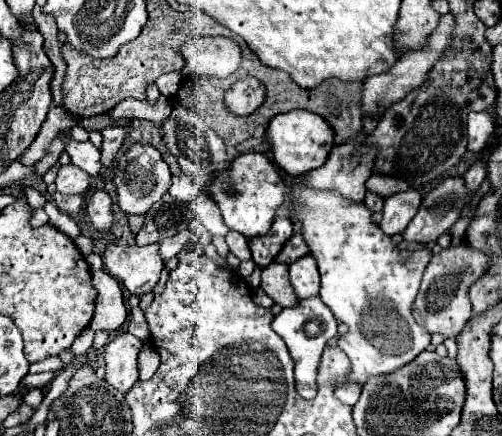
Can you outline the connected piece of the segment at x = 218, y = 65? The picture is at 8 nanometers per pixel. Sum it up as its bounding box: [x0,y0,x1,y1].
[181,38,241,78]

